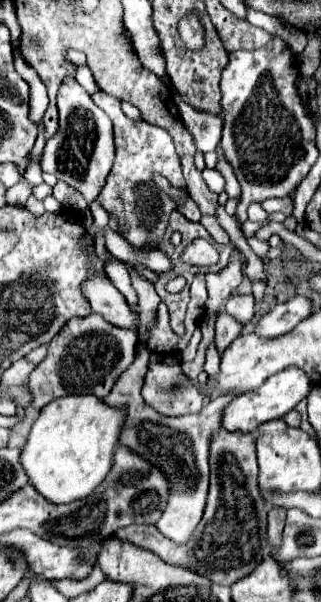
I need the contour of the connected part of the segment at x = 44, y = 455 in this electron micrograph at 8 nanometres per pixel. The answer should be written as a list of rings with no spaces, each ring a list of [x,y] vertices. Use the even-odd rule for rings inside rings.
[[[66,395],[48,403],[48,407],[44,407],[34,421],[32,431],[28,435],[28,443],[22,449],[20,457],[36,491],[52,503],[72,503],[76,499],[86,499],[104,481],[106,473],[112,467],[112,455],[116,453],[118,435],[124,427],[124,419],[126,407],[106,405],[94,395]]]

